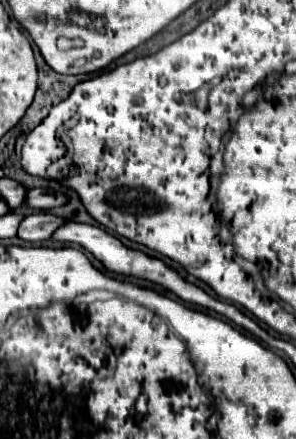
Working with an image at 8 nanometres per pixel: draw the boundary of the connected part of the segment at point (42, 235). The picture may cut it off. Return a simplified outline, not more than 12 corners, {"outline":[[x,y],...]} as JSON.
{"outline":[[33,213],[19,225],[19,237],[47,241],[67,219]]}

